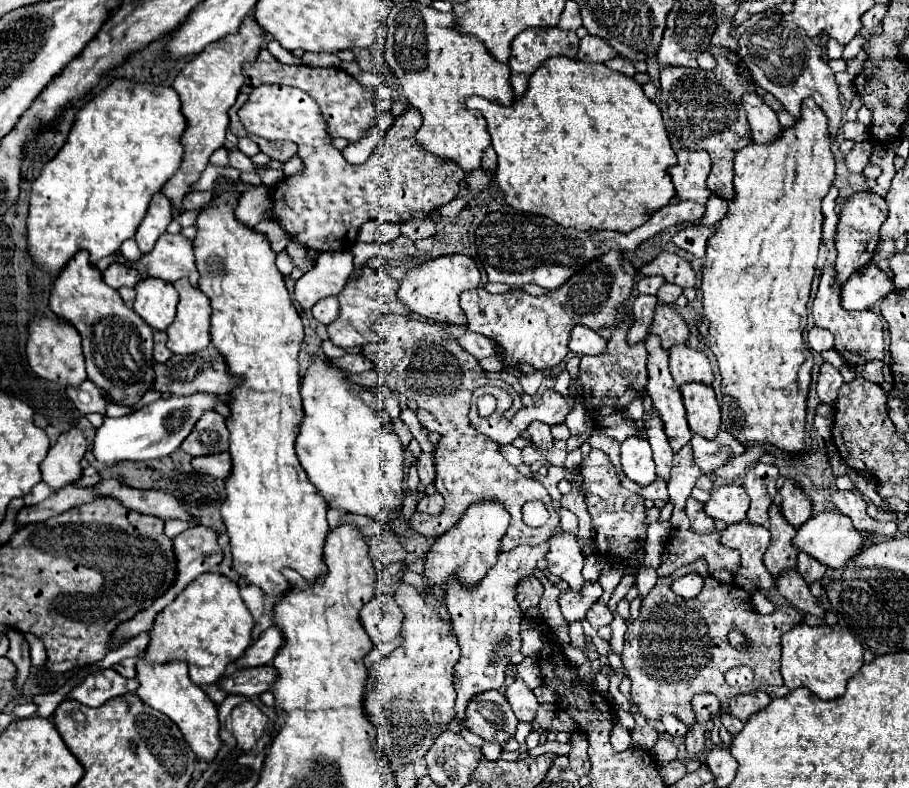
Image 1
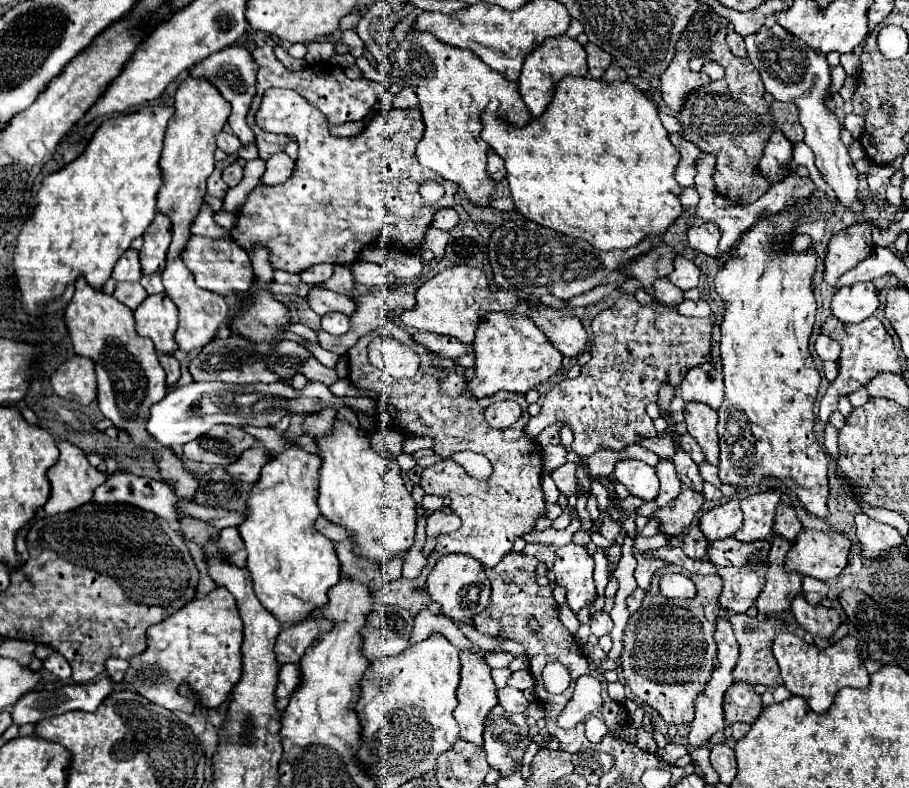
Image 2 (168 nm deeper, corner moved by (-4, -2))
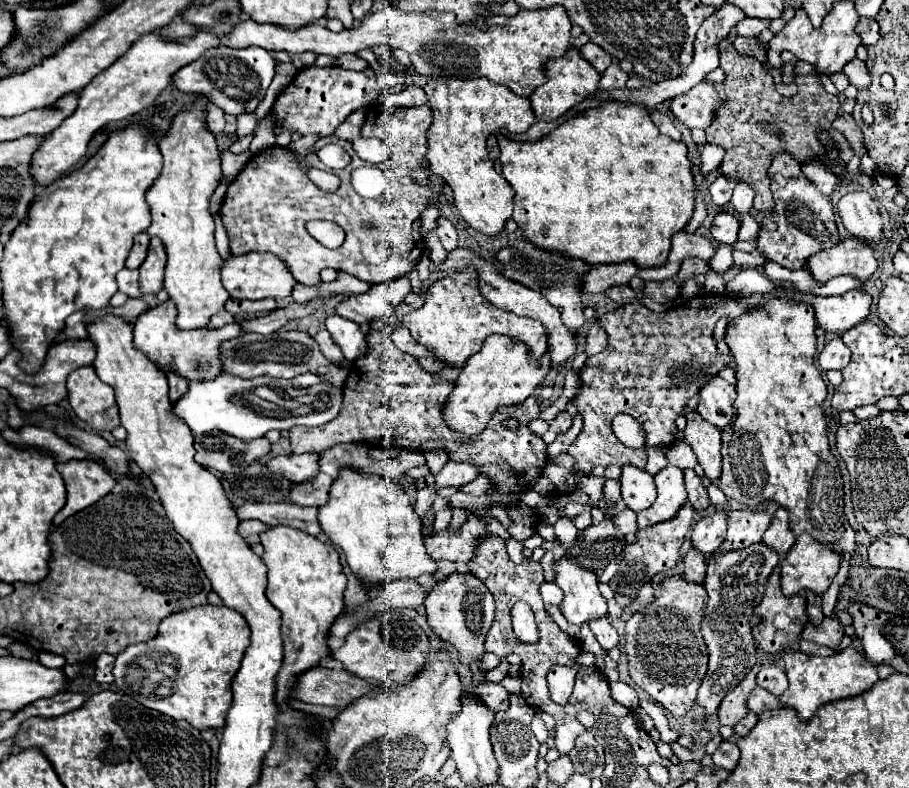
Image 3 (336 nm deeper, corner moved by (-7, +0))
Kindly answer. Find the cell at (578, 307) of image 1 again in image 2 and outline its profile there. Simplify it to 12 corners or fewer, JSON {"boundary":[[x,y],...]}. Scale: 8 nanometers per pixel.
{"boundary":[[529,318],[477,328],[473,398],[527,394],[563,354]]}

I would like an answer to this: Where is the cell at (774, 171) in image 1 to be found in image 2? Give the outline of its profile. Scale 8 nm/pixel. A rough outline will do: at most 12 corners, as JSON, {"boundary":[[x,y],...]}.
{"boundary":[[759,220],[725,300],[719,480],[827,518],[809,354],[817,256]]}

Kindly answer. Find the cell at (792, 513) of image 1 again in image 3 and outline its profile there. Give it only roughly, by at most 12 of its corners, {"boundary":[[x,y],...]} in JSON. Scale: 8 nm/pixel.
{"boundary":[[788,510],[774,512],[762,542],[784,554],[796,536],[788,524]]}

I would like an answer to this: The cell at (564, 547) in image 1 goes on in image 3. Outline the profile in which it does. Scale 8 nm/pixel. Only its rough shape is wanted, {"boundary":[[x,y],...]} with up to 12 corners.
{"boundary":[[564,554],[554,562],[560,610],[582,624],[606,616],[598,576]]}

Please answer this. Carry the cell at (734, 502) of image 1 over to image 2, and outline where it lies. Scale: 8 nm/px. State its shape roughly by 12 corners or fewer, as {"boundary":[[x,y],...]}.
{"boundary":[[739,500],[699,518],[705,540],[731,538],[741,528]]}

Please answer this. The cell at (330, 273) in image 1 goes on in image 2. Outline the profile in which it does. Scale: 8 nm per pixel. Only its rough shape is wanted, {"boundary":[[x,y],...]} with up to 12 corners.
{"boundary":[[311,286],[307,302],[321,316],[357,308],[349,296]]}

